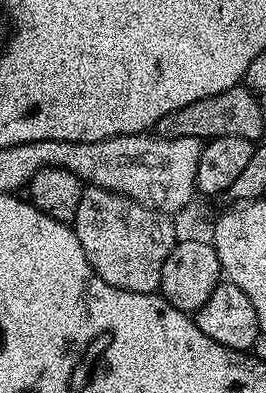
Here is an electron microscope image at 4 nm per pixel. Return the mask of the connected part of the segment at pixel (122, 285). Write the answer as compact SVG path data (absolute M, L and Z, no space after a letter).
M87 186L80 197L80 206L76 208L76 217L72 224L76 237L80 241L80 249L84 249L84 257L92 269L108 285L116 285L116 289L124 289L128 293L155 294L162 285L162 270L168 253L174 248L174 223L169 214L153 211L126 195L117 195L115 191Z

